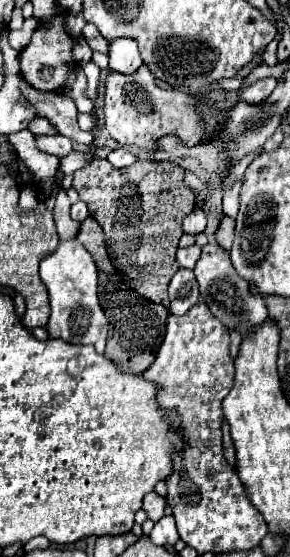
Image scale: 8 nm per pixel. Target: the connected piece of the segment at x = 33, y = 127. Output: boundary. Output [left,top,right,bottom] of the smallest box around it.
[28,117,58,135]

